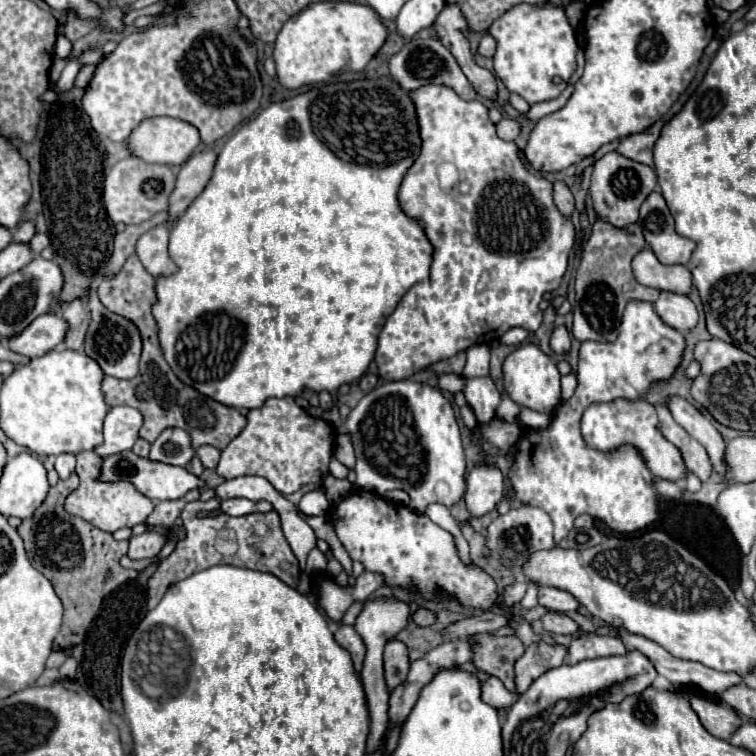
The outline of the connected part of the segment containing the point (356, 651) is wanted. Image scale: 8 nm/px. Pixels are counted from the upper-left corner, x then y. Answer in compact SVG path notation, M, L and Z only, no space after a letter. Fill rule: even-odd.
M338 625L334 639L340 647L344 647L352 655L354 667L356 667L356 671L360 671L364 655L366 655L366 645L364 645L362 637L356 633L356 629L352 625Z

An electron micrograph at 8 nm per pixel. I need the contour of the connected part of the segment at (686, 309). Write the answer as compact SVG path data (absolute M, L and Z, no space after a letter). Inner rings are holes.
M662 291L658 301L654 303L654 309L666 325L670 325L678 331L692 329L698 321L698 311L696 311L696 307L688 295Z

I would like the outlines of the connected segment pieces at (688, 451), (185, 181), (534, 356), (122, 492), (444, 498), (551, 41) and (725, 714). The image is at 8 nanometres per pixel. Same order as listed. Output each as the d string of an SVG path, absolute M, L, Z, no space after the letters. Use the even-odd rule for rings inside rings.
M658 405L656 409L658 409L660 429L662 429L664 437L670 439L682 451L682 457L684 457L684 463L686 463L688 471L698 475L700 481L708 481L710 475L712 475L712 463L710 463L710 457L708 457L706 449L672 419L672 415L666 407Z
M200 151L182 165L182 169L176 177L176 187L168 199L170 201L170 205L168 205L170 219L180 217L188 209L188 205L202 193L208 179L212 177L214 161L216 161L214 151Z
M532 343L520 345L518 349L514 349L502 367L502 385L506 395L518 403L520 407L530 407L534 411L540 413L552 413L554 405L558 405L560 401L560 373L556 369L556 363L538 347Z
M82 451L76 457L78 457L76 473L80 477L80 485L64 501L64 509L70 515L82 517L88 523L92 523L98 529L108 531L108 533L122 529L122 527L134 527L134 525L146 521L146 517L154 509L154 505L148 497L144 497L128 481L102 481L102 477L100 477L102 475L102 459L94 451Z
M392 381L372 389L362 401L352 409L350 417L336 429L338 433L352 433L354 449L356 449L356 487L372 493L386 493L392 489L404 489L410 495L410 509L418 509L424 513L428 503L444 503L452 507L460 501L466 481L466 463L464 463L464 447L460 437L460 427L454 415L452 403L442 395L440 389L416 383L416 381Z
M550 1L544 5L514 5L498 17L488 31L498 43L494 53L494 71L510 93L518 93L534 105L556 99L566 89L572 73L576 71L578 41L562 5L554 5ZM554 75L562 77L562 83L554 85Z
M692 697L690 705L698 713L702 725L718 739L728 741L736 733L736 729L742 725L742 717L734 709L730 709L730 705L726 703L710 701L704 697Z

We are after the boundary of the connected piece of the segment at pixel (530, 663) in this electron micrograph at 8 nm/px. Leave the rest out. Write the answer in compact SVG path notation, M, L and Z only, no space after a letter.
M544 641L534 643L526 649L526 653L516 661L516 695L522 695L534 679L538 679L542 673L546 673L552 667L558 667L564 663L566 649L562 645L546 645Z

